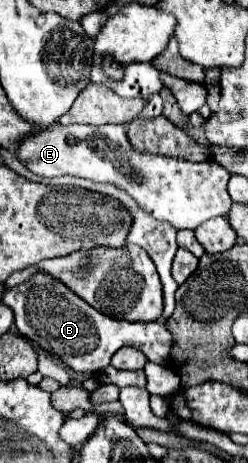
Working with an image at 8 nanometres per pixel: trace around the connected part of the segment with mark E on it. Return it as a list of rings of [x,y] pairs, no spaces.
[[[102,124],[102,126],[52,126],[44,132],[28,134],[16,154],[20,162],[38,176],[78,176],[92,182],[112,184],[132,196],[144,212],[156,220],[172,224],[176,230],[196,230],[210,218],[226,216],[232,198],[228,194],[230,172],[216,160],[192,162],[176,156],[152,156],[152,152],[136,152],[128,144],[124,126]]]

